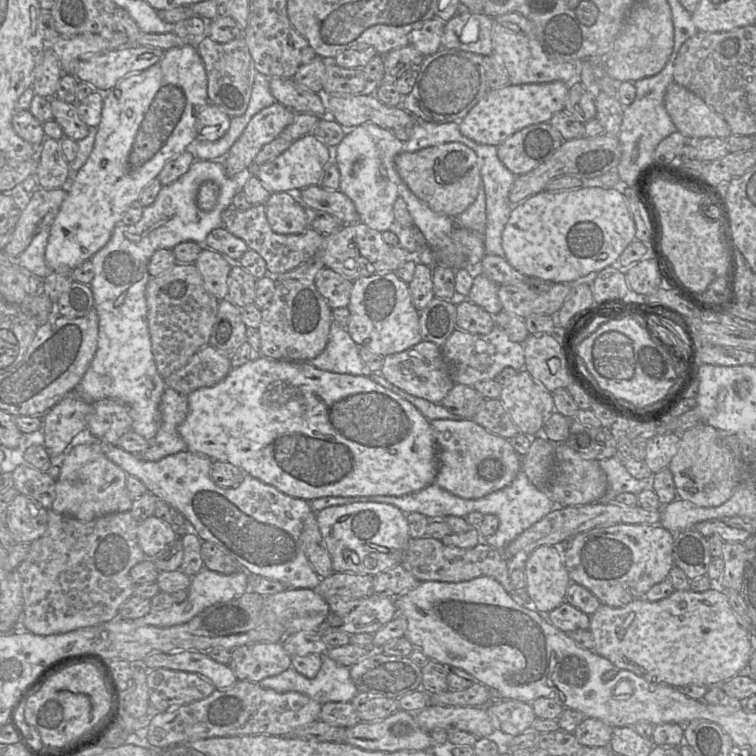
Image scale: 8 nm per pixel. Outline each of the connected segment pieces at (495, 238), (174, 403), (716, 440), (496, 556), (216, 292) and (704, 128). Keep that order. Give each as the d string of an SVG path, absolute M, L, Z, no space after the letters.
M466 137L464 145L472 149L477 156L482 185L486 198L486 228L483 234L484 247L487 254L504 257L502 233L509 219L513 205L509 201L509 193L516 176L511 173L497 156L497 146L480 144Z
M166 387L158 406L159 428L149 447L137 454L145 461L159 461L162 458L187 451L187 446L178 432L188 413L187 397Z
M699 423L680 434L677 453L667 468L672 472L680 498L700 507L720 506L740 484L739 462L723 444L723 433L706 423Z
M425 536L409 540L401 565L420 582L462 582L481 576L491 576L509 592L515 588L509 583L508 560L504 558L501 552L483 540L473 548L459 548L447 546L441 540Z
M203 247L194 264L203 279L205 289L219 301L227 298L228 275L233 262L221 253Z
M676 82L668 86L664 96L664 105L677 130L689 141L705 137L727 139L732 134L727 122L702 98Z

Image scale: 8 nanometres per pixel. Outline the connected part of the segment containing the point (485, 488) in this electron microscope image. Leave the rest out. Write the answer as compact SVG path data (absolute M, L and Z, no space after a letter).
M472 419L430 421L439 457L435 484L463 499L480 499L510 485L521 470L521 456L508 439L497 436Z

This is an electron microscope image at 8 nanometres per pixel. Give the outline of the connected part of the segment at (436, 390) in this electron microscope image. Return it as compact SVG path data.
M421 341L403 352L385 356L380 374L408 394L432 403L440 403L456 384L449 374L441 347L429 341Z

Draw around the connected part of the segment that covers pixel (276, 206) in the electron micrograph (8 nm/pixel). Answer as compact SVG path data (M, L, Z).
M300 190L272 192L264 204L266 217L271 229L278 234L301 234L309 227L305 206L296 194Z

